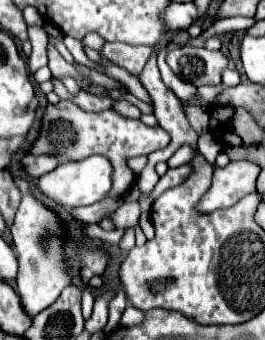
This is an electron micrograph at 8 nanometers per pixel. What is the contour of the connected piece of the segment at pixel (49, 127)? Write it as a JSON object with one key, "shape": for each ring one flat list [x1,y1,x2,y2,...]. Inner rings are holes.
{"shape":[[58,101,56,105,48,105,42,117,42,125,36,141,30,145,28,155,56,155,64,161,82,161,90,155,104,155,114,163,112,188,107,197,124,197,130,187,136,183,136,173,127,166,130,157,148,155,156,149,164,149,170,141,170,135,162,127,149,127,138,119,128,119,118,115,112,109,100,113,88,113,74,105,72,101]]}

